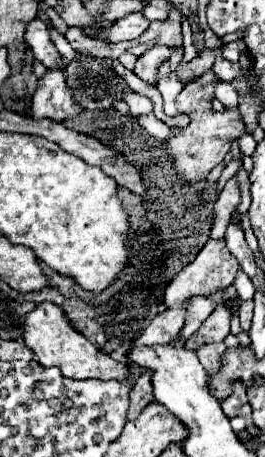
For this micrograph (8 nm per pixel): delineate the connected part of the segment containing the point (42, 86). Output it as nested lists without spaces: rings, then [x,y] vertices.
[[[49,68],[45,76],[41,76],[37,82],[37,90],[33,94],[31,104],[31,116],[63,122],[65,118],[77,116],[79,112],[81,108],[75,104],[61,68]]]

